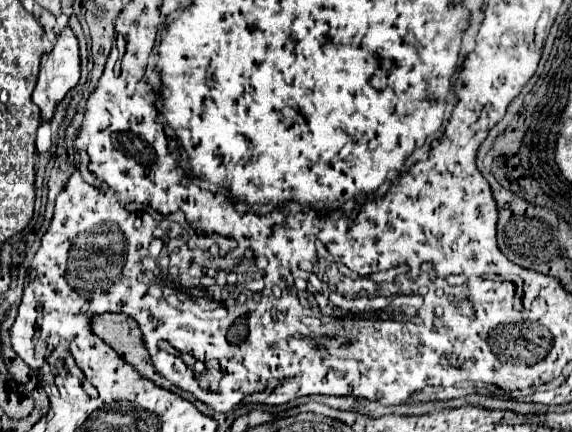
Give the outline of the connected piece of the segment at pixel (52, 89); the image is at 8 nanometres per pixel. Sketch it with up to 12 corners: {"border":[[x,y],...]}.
{"border":[[59,32],[41,58],[33,102],[51,120],[55,106],[79,82],[79,44]]}

